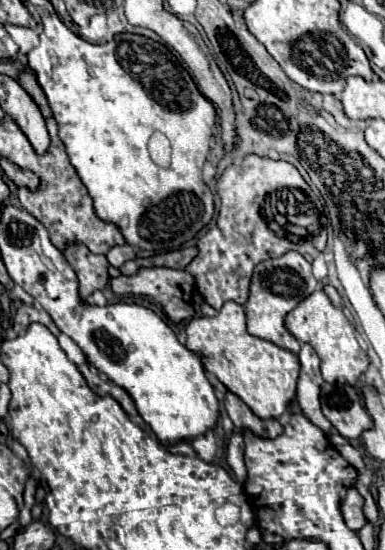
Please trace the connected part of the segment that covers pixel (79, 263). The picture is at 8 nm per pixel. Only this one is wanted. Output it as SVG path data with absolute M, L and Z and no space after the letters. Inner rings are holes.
M74 244L64 250L64 258L68 260L68 264L74 268L74 272L78 276L78 284L80 284L78 292L80 292L82 302L86 302L86 298L94 290L102 290L108 284L110 276L108 276L106 256L90 254L90 250L86 250L86 246Z

